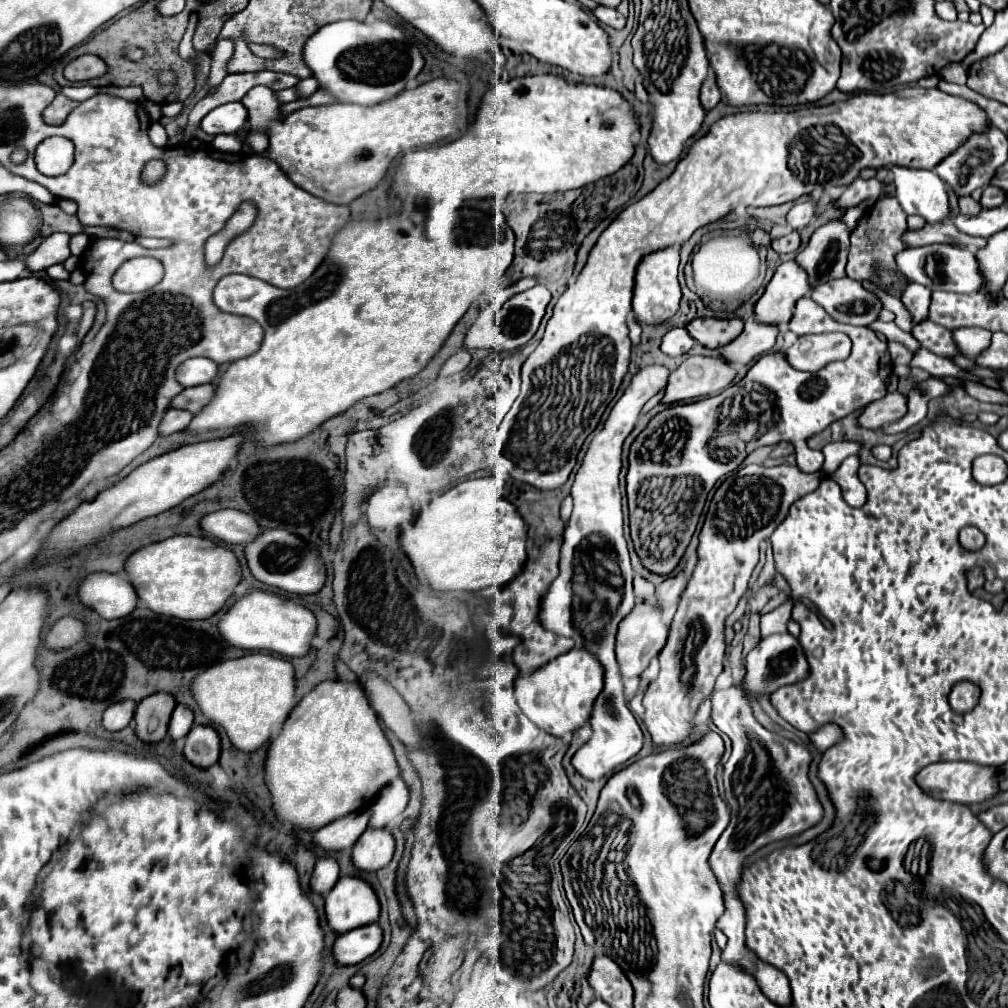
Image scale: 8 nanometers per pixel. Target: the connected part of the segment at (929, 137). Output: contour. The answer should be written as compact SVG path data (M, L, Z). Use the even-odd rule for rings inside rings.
M908 87L886 95L872 95L872 93L856 95L850 97L848 101L834 103L828 107L800 105L798 109L782 109L776 113L746 111L716 121L708 131L708 135L704 135L692 145L688 155L676 165L670 177L666 177L652 193L628 205L600 235L576 283L558 299L554 307L554 315L546 325L540 345L524 361L520 395L504 419L516 419L514 413L518 413L518 405L526 401L526 393L530 393L530 381L534 373L538 369L544 369L548 363L554 363L554 359L560 357L566 349L570 349L570 345L614 345L614 385L610 385L610 393L618 391L630 363L632 343L628 337L626 319L632 313L634 275L638 263L646 255L688 241L698 227L704 227L728 215L738 205L746 205L746 207L780 205L786 201L794 201L802 195L816 193L822 187L828 193L830 189L838 189L854 181L854 177L858 177L858 173L864 167L880 169L890 165L910 165L916 169L934 169L942 159L952 155L972 135L984 133L988 127L990 121L986 111L980 109L974 101L948 95L940 89L922 89L922 87Z

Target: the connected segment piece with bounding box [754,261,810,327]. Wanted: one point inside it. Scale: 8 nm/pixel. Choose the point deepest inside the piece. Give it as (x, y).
(775, 307)

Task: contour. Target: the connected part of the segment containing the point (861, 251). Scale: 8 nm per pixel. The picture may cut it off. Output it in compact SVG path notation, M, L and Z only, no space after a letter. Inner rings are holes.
M880 197L878 203L874 203L866 213L864 217L858 221L856 229L850 233L850 255L848 255L848 265L846 265L846 273L848 277L856 279L856 281L862 281L862 279L868 279L872 283L874 281L874 273L872 273L872 265L878 261L882 263L886 269L892 269L896 271L896 265L894 265L894 253L898 249L904 249L906 245L902 245L902 239L900 235L906 231L906 213L904 209L898 205L898 201L894 197Z

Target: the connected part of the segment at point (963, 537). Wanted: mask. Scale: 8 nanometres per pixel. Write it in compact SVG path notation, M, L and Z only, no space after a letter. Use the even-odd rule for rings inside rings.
M964 527L964 529L960 531L960 543L962 543L962 547L968 549L968 551L978 551L978 549L982 549L982 547L984 547L984 541L986 541L986 537L984 537L982 531L976 529L976 527Z

